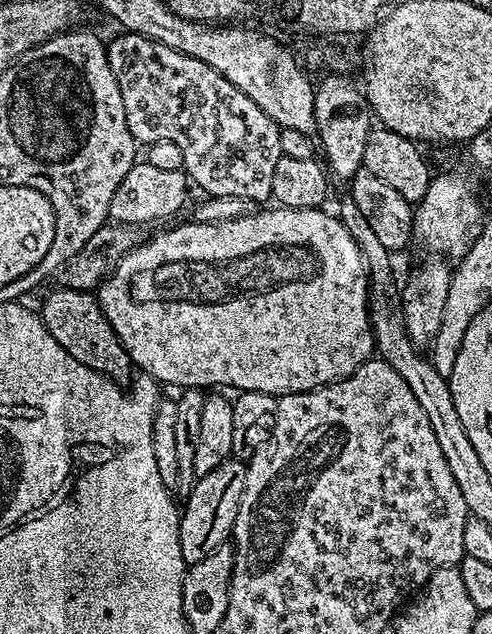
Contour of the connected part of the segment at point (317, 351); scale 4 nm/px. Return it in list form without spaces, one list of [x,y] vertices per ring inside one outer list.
[[[271,206],[271,211],[259,209],[254,215],[242,215],[232,221],[200,223],[189,221],[158,235],[155,239],[139,242],[116,264],[113,272],[102,280],[96,291],[98,304],[108,317],[116,337],[124,345],[131,364],[159,384],[171,383],[177,389],[226,389],[235,387],[235,392],[259,391],[281,397],[311,391],[341,379],[347,379],[361,363],[375,354],[374,334],[370,328],[368,292],[370,276],[366,273],[366,259],[356,245],[352,233],[344,226],[337,214],[326,212],[322,207],[292,209]]]

